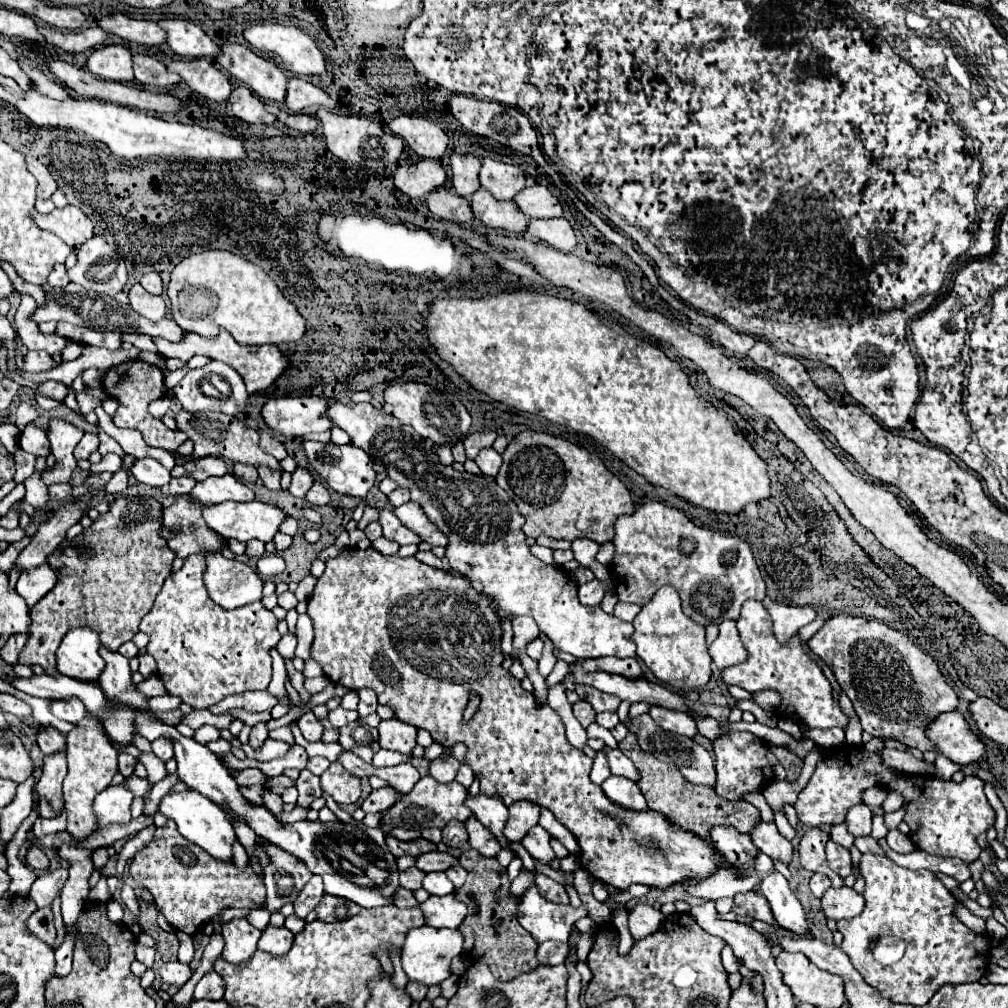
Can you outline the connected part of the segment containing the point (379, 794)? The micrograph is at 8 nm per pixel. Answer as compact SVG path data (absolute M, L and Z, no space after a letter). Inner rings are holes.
M391 787L373 789L373 791L367 795L365 803L361 803L361 809L363 809L365 813L381 813L381 811L389 809L397 799L399 799L399 793L397 793L395 789L391 789Z

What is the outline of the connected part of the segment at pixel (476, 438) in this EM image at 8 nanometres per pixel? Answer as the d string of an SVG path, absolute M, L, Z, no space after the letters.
M481 429L481 431L469 433L469 437L463 439L467 457L469 457L469 459L475 459L477 453L479 453L483 447L491 447L495 439L497 439L497 433L491 431L491 429Z

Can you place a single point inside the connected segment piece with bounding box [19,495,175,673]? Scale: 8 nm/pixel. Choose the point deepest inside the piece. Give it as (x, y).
(108, 577)

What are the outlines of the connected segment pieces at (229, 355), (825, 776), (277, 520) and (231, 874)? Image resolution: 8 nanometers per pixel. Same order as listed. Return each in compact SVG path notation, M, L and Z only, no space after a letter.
M221 329L221 333L217 337L201 337L197 333L185 333L181 337L181 341L177 343L171 343L171 341L165 341L161 337L155 337L153 343L157 345L157 351L163 355L163 357L177 357L181 359L183 363L189 361L193 355L205 355L209 359L217 359L217 361L223 361L227 365L231 365L245 381L247 385L247 391L249 393L259 393L259 391L265 391L281 373L283 369L287 367L287 361L285 357L281 355L281 351L275 347L275 345L253 345L253 347L247 347L247 345L237 345L237 341L233 341L233 337L229 333L225 333Z
M873 757L837 761L837 765L817 765L811 781L799 793L795 803L799 821L807 827L843 823L847 809L861 803L863 791L869 787L885 787L889 793L899 793L903 797L903 821L911 829L911 843L931 855L959 857L965 863L973 863L981 853L977 837L987 833L997 819L995 809L985 797L985 783L979 777L969 775L961 783L955 783L931 775L905 775L897 769L885 767L879 757Z
M229 501L207 505L203 509L203 519L213 531L221 533L225 539L233 537L241 543L247 543L251 539L259 539L263 543L271 541L285 517L287 517L285 511L261 501L249 503Z
M171 819L165 827L157 827L155 839L133 857L129 873L137 883L149 889L167 923L189 935L229 907L255 909L265 903L263 875L253 871L251 861L245 869L239 869L233 861L209 857L199 845L185 839Z

